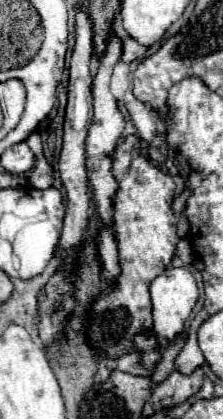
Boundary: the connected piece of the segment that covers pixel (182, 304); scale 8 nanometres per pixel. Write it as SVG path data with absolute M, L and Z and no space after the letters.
M167 267L165 273L151 281L151 301L153 301L153 331L163 341L173 341L183 329L185 321L189 319L195 303L199 297L197 283L189 269L185 267Z

